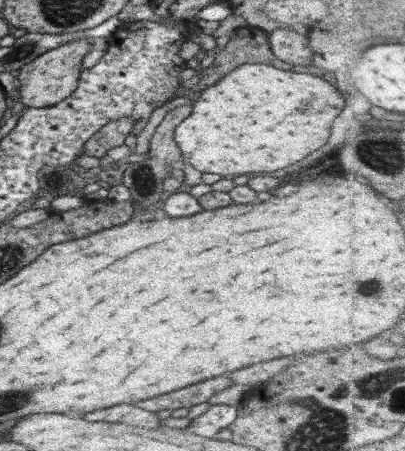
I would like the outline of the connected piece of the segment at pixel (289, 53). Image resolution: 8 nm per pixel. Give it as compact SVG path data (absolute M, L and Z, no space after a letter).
M275 29L267 33L267 40L271 52L283 62L287 62L292 65L304 65L308 66L310 62L310 56L308 52L305 52L305 44L299 44L299 42L304 42L304 40L299 40L299 34L294 30L285 29Z

